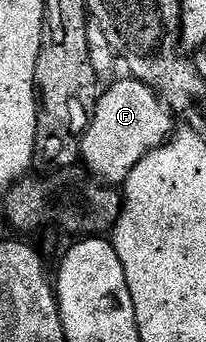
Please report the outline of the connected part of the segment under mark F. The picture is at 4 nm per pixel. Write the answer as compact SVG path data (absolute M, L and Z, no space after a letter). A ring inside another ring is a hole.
M114 79L109 89L97 98L97 109L81 139L81 160L89 167L90 177L109 186L121 183L137 168L148 152L156 153L174 135L175 117L161 97L142 80Z

